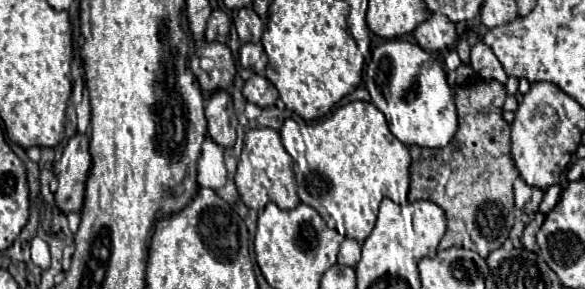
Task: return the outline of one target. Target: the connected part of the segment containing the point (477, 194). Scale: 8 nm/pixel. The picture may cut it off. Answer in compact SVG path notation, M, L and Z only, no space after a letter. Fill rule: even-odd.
M473 81L457 87L455 103L459 129L453 141L445 149L421 149L417 145L409 147L409 201L427 199L445 211L447 235L439 245L441 249L465 247L477 251L481 257L489 257L489 253L499 249L509 237L515 219L513 181L519 173L511 161L509 125L501 117L505 97L507 93L503 85L495 81ZM501 231L503 239L499 239Z

